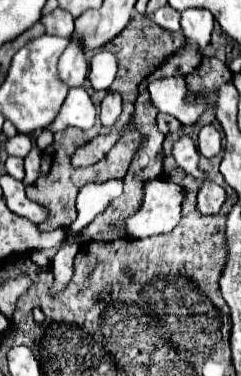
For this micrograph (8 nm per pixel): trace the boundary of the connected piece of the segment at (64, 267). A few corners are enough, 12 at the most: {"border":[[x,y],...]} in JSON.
{"border":[[77,232],[67,236],[51,260],[51,296],[63,292],[73,276],[73,258],[83,248]]}

